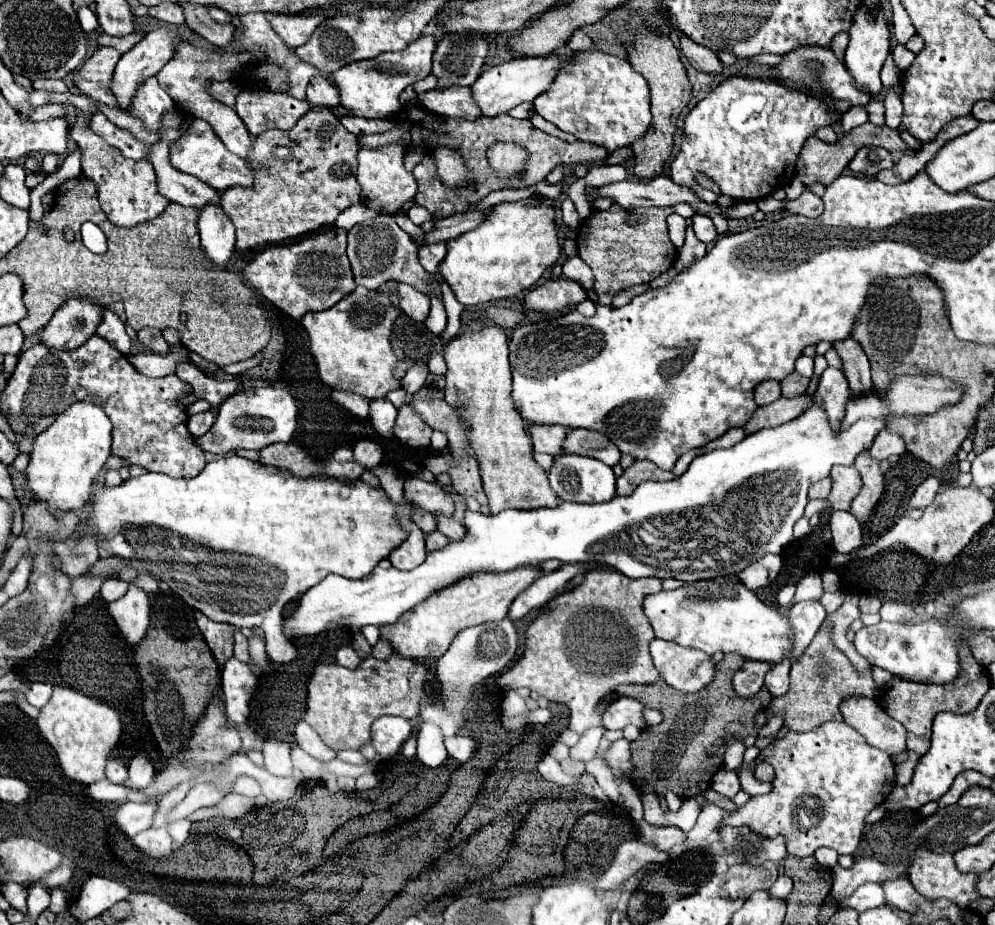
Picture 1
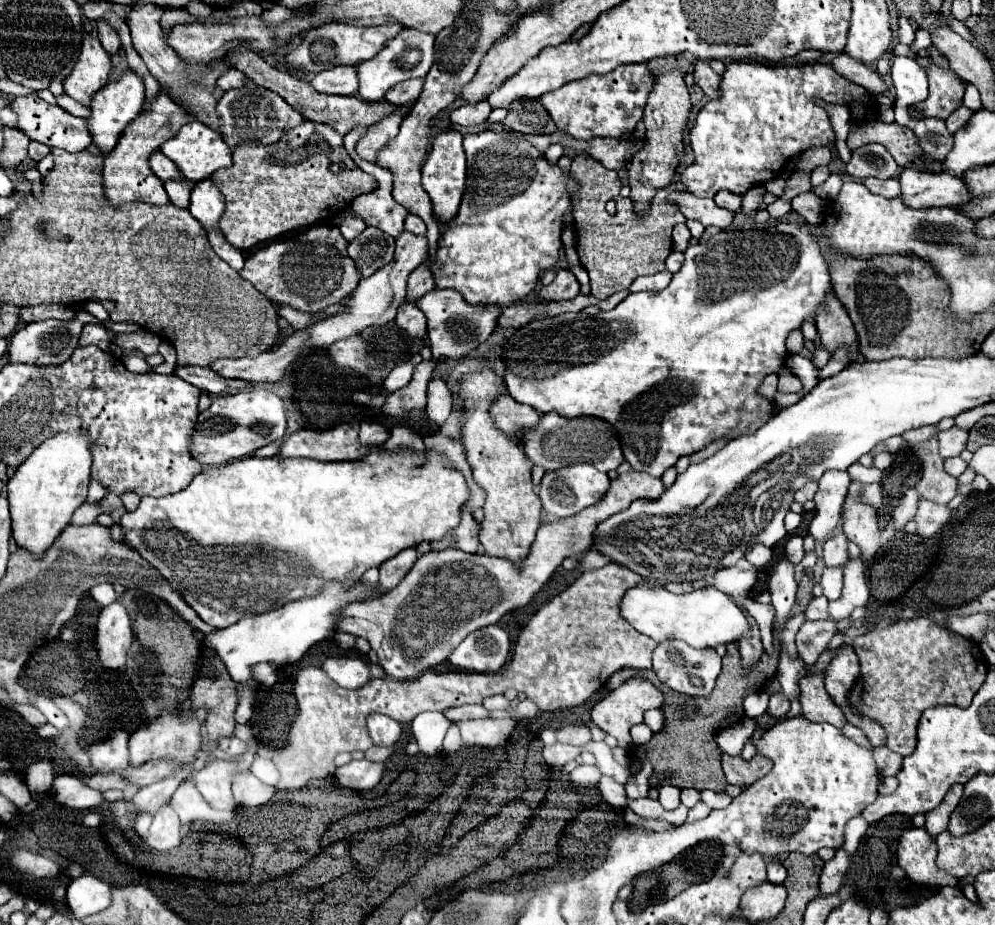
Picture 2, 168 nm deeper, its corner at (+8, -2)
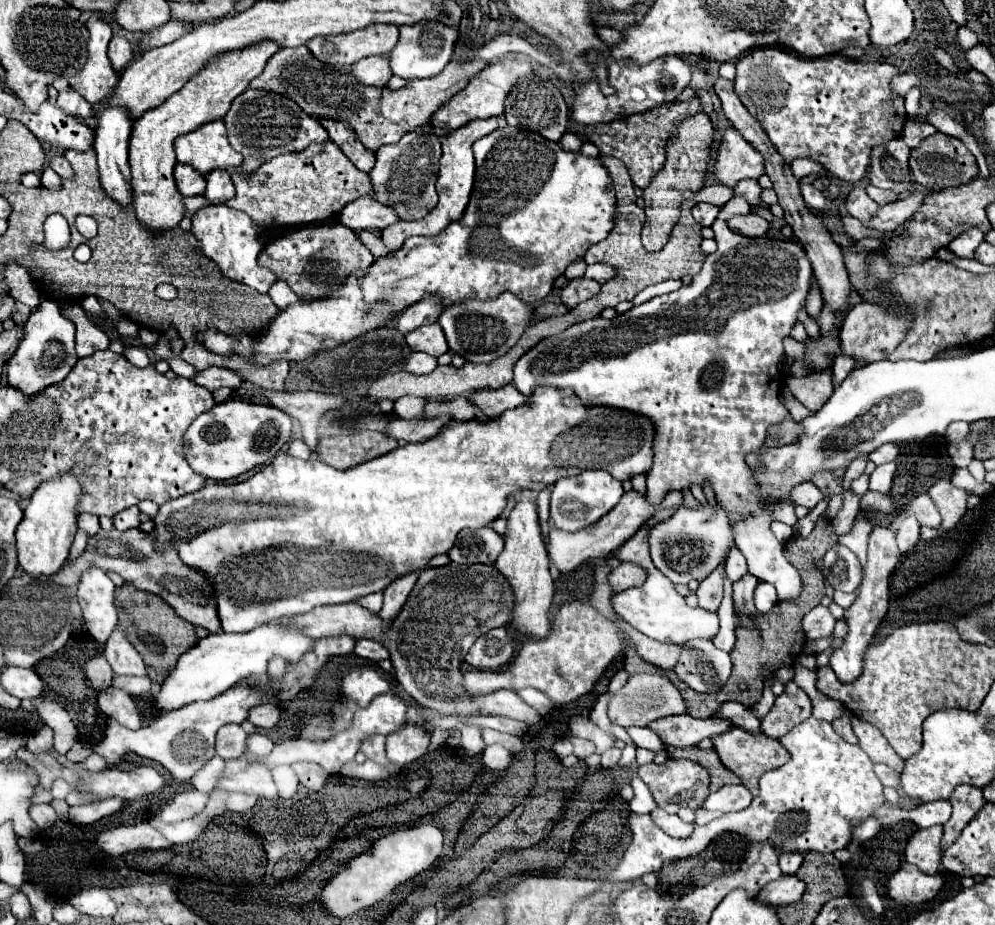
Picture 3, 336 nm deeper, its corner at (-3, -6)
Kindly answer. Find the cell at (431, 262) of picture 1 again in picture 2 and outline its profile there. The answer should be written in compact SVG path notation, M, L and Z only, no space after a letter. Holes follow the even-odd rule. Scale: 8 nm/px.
M421 263L409 275L409 281L407 281L407 299L413 299L415 301L419 295L425 295L433 287L435 287L435 283L433 283L433 275L429 271L429 265L427 263Z

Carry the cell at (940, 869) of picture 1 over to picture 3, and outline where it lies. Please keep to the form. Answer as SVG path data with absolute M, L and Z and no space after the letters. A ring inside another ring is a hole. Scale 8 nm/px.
M942 825L918 829L906 845L906 861L914 863L924 873L940 873L940 839L942 839Z

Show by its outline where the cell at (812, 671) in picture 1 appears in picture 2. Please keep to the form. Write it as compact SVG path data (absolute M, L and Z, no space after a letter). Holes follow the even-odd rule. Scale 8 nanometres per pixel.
M807 671L801 677L801 715L807 717L813 723L831 723L835 727L843 727L845 725L845 717L841 713L841 709L831 701L831 697L825 691L825 673L813 673Z

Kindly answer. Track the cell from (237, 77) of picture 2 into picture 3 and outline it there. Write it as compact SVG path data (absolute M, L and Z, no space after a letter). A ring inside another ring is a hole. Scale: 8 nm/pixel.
M282 47L278 53L272 55L264 71L254 79L254 83L250 83L250 87L286 95L296 101L296 105L302 107L302 111L306 111L306 115L310 117L332 121L338 119L354 129L358 139L368 149L378 151L384 143L398 143L402 135L414 131L420 125L426 125L430 115L442 105L442 101L448 101L452 95L464 89L472 77L476 77L484 67L492 63L494 61L482 61L478 57L470 61L452 59L436 77L408 79L402 89L392 91L388 87L380 89L360 83L348 71L330 67L328 63L312 57L308 47Z

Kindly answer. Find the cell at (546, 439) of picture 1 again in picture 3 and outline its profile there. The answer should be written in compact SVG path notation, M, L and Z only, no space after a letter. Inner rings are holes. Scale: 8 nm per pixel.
M504 385L500 389L478 389L478 391L470 393L470 401L482 413L486 413L490 419L494 419L510 407L524 405L526 397L518 389L514 389L512 385Z

